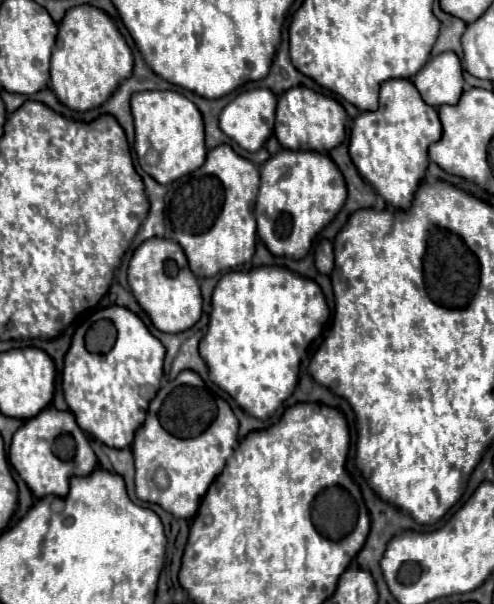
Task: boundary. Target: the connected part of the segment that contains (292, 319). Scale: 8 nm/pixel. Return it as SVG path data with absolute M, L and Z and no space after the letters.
M253 267L249 271L225 273L215 291L209 315L209 329L199 343L199 353L209 367L209 377L215 385L225 389L235 403L257 419L267 419L295 389L297 373L307 345L321 335L329 319L321 287L307 277L301 277L285 267Z

